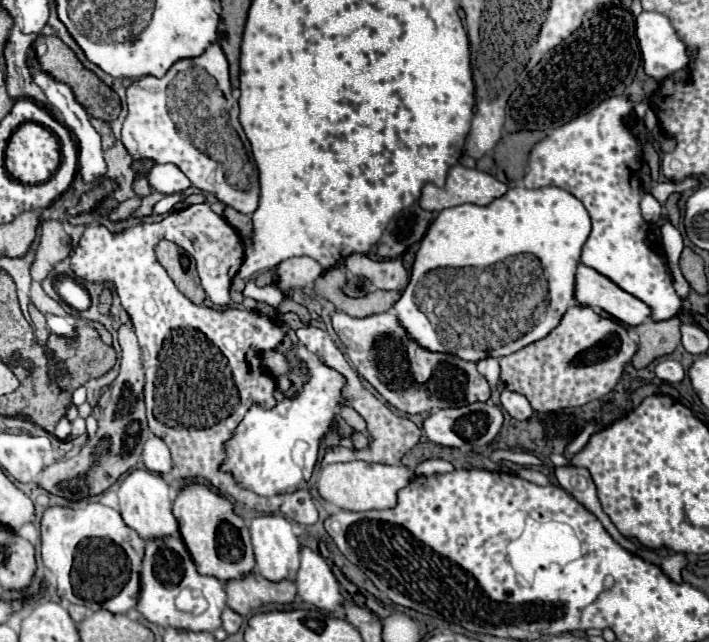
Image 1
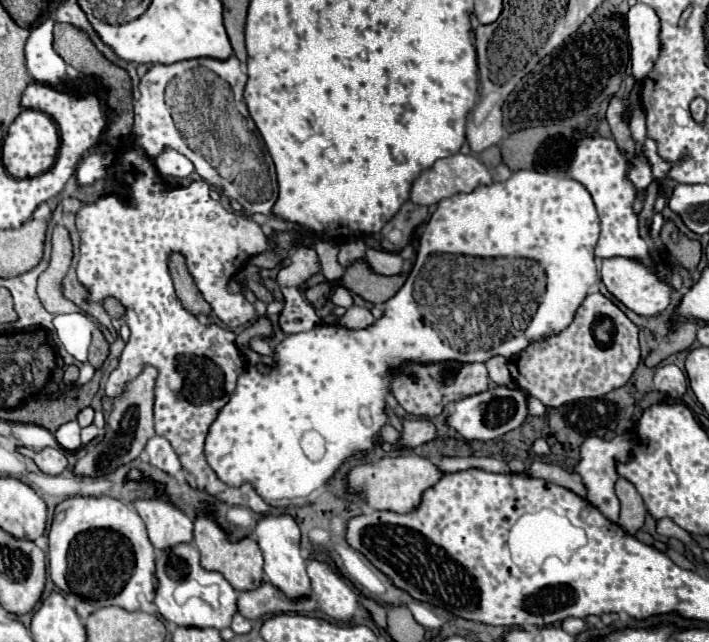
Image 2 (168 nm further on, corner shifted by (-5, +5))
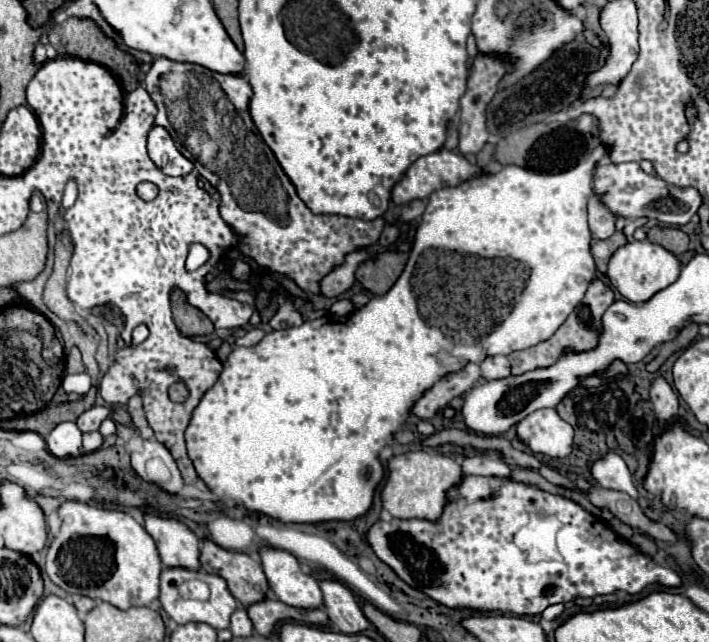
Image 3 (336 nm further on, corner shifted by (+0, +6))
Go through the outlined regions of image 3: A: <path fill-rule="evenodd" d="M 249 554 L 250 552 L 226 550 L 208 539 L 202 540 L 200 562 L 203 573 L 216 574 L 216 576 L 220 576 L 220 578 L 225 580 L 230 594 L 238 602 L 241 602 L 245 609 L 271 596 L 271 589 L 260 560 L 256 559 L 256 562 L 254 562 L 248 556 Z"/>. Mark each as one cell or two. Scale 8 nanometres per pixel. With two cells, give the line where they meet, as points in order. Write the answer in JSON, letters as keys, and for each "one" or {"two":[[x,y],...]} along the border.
{"A":"one"}

